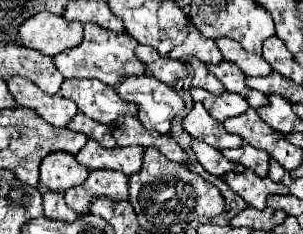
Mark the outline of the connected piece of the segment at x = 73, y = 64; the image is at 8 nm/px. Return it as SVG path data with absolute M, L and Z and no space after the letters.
M86 22L80 46L70 48L68 52L60 52L52 60L64 78L96 78L104 84L116 86L116 82L120 82L126 76L138 76L146 72L144 62L134 56L136 46L138 42L128 32L112 32L98 24Z

